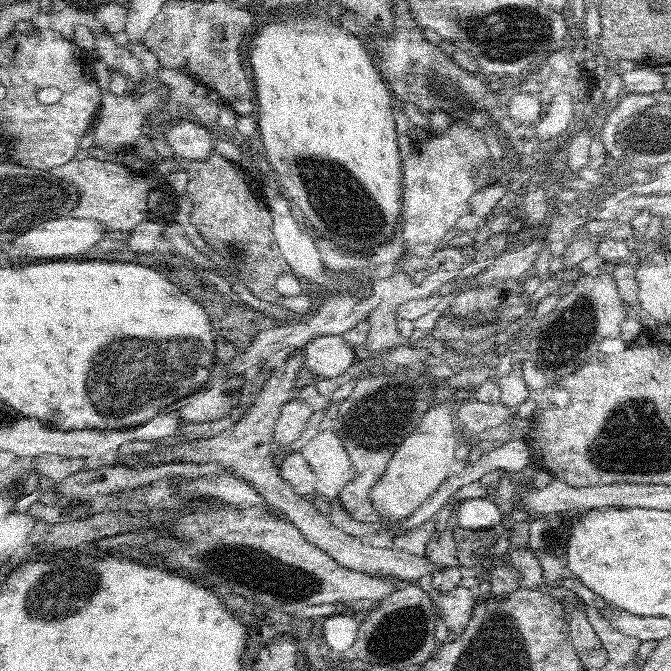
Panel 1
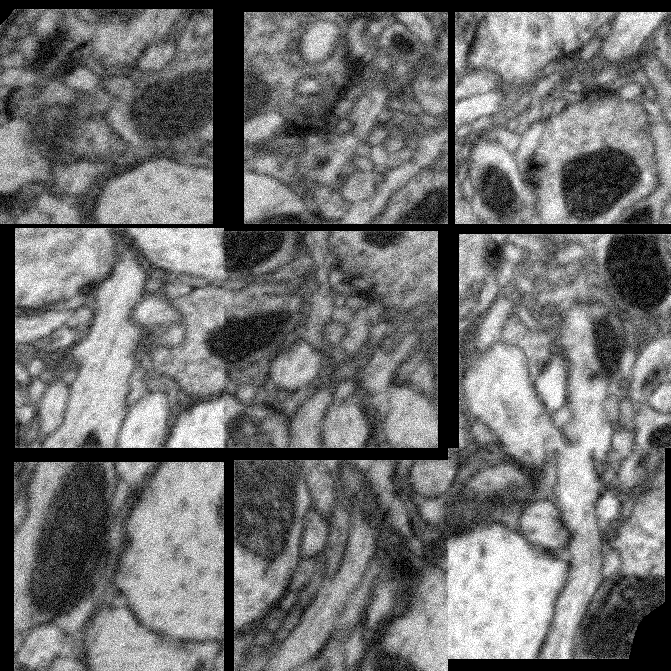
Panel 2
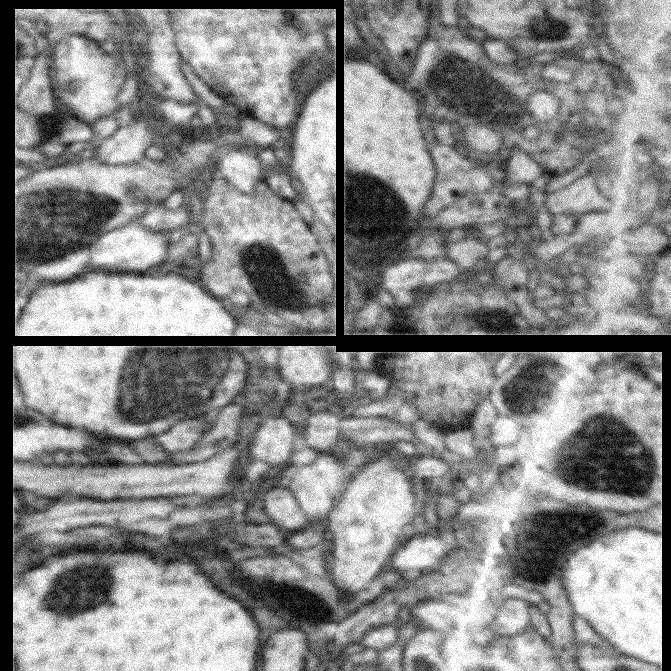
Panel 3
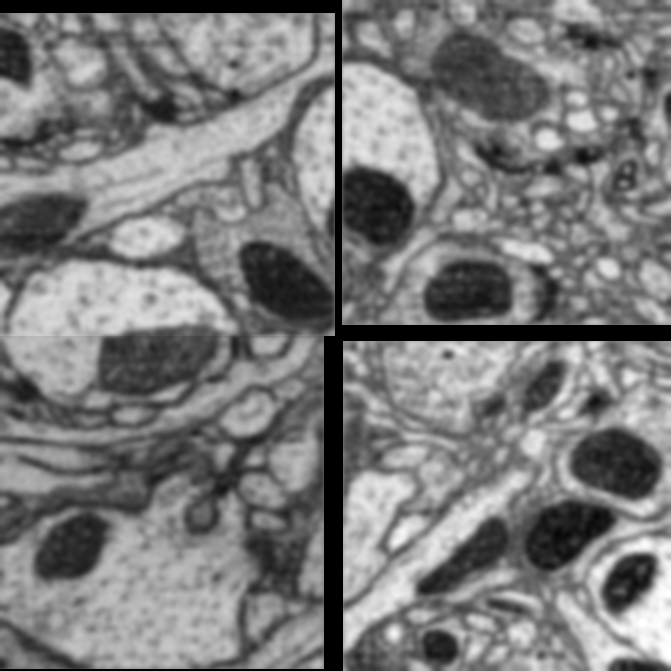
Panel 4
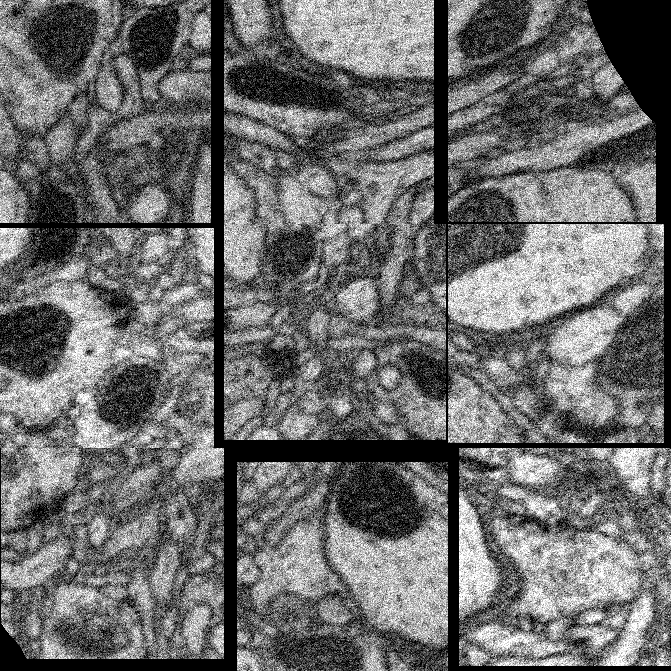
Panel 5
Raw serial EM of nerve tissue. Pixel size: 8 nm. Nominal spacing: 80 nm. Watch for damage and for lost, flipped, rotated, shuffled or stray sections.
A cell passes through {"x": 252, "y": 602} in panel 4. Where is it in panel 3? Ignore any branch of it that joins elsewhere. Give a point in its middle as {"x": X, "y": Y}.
{"x": 285, "y": 653}

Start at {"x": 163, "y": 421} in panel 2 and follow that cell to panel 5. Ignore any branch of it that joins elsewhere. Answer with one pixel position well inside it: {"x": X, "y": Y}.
{"x": 584, "y": 337}

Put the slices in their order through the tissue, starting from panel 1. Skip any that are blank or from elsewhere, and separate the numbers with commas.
1, 5, 3, 2, 4

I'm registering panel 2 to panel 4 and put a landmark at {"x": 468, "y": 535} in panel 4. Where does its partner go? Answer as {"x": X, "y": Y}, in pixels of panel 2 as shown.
{"x": 585, "y": 346}

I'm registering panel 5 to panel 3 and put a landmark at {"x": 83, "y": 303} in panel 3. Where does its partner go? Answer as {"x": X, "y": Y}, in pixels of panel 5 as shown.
{"x": 591, "y": 275}

